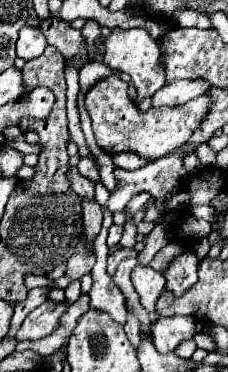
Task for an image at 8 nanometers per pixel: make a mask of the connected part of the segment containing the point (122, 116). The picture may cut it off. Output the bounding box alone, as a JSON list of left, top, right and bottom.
[87,77,209,161]

